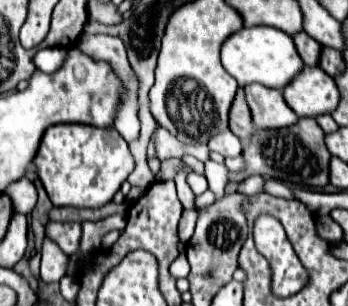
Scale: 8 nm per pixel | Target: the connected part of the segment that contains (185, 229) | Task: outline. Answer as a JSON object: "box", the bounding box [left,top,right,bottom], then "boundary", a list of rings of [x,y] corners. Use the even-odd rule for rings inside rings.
{"box":[178,211,198,241],"boundary":[[[184,211],[182,213],[182,219],[180,219],[180,227],[178,227],[178,233],[180,233],[180,241],[188,241],[194,233],[194,225],[196,225],[196,217],[198,217],[198,211]]]}

